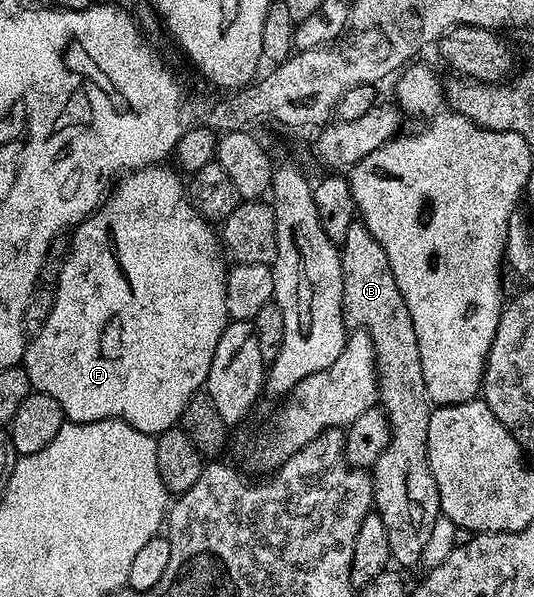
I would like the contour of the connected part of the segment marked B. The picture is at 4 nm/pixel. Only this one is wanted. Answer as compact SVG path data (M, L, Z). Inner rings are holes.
M355 222L352 226L348 226L348 234L340 242L340 251L343 270L343 318L351 329L367 332L372 338L374 360L378 363L378 399L390 423L390 441L388 446L384 446L384 454L380 454L380 458L376 458L372 469L374 477L374 508L376 509L376 515L384 522L384 530L388 530L388 546L390 547L393 563L395 565L417 564L418 566L423 563L422 555L425 552L425 546L428 545L430 536L433 534L434 523L440 517L440 494L436 486L436 478L432 478L432 470L428 462L428 422L430 421L432 405L424 386L424 370L420 370L420 346L416 342L416 326L412 326L412 314L408 314L408 302L404 302L404 294L400 294L400 286L396 286L396 278L392 274L392 266L388 262L388 254L384 250L384 246L380 246L380 242L376 242L376 238L372 238L372 234L366 229L365 224Z

